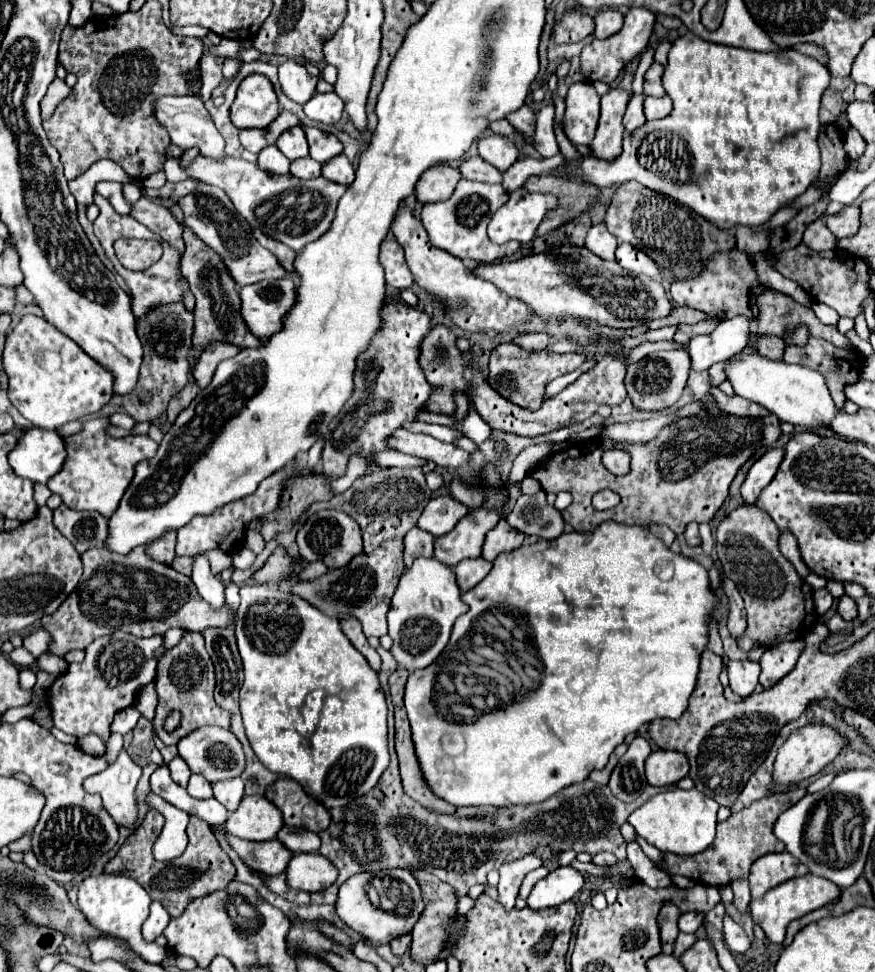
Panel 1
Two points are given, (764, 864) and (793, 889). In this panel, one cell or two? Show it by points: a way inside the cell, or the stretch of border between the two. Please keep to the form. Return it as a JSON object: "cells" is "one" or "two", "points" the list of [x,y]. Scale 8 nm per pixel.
{"cells":"two","points":[[751,901],[762,899],[766,892],[769,892],[772,888],[792,878],[802,877],[809,873]]}

